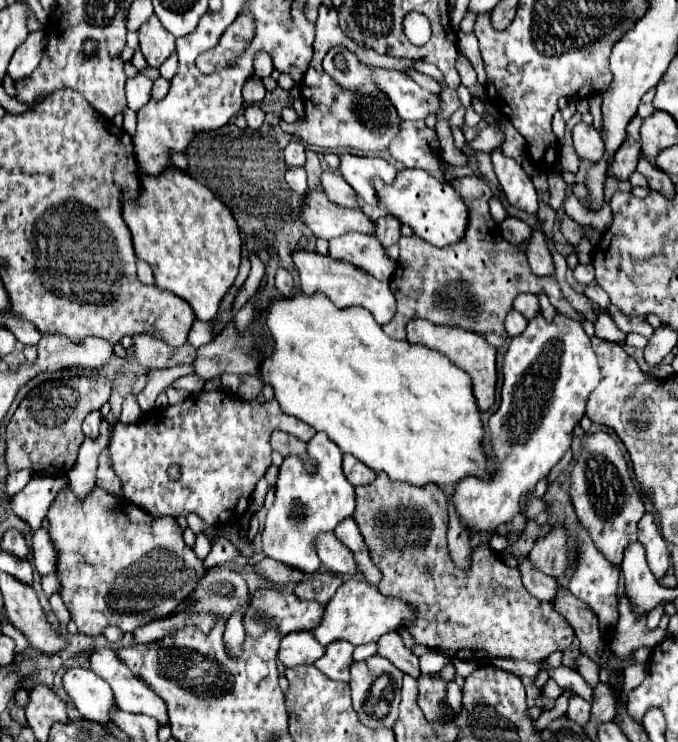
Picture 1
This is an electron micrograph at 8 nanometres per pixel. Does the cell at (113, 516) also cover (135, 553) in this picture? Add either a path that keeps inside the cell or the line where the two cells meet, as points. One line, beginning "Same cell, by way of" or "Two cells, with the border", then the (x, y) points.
Same cell, by way of (129, 553)

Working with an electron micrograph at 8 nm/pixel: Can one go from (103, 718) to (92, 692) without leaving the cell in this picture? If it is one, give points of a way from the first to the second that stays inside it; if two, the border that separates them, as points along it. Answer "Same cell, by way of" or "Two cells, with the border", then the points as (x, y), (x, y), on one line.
Same cell, by way of (94, 706)

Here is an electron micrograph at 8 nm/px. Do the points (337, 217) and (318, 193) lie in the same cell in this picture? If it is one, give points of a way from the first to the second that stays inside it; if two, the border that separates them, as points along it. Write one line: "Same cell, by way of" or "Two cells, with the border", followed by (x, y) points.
Same cell, by way of (327, 206)

